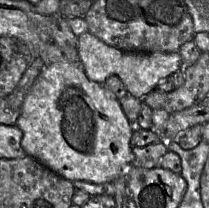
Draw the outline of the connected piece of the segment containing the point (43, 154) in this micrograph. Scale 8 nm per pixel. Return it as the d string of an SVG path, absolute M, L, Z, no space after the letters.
M65 60L44 66L25 96L16 122L23 133L21 147L26 155L67 180L94 184L113 182L134 160L130 145L133 125L129 123L119 103L103 84L87 78L81 63Z

